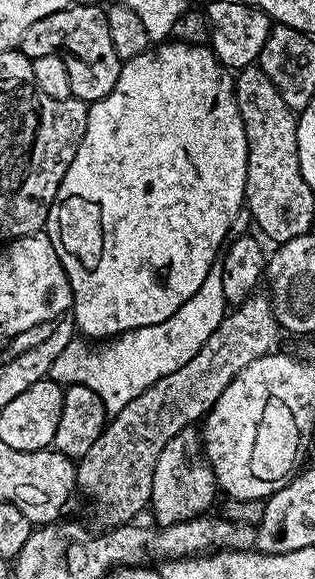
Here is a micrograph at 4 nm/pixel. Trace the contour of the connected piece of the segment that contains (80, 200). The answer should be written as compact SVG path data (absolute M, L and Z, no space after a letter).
M164 41L148 46L147 50L137 57L126 60L119 68L117 85L113 85L109 94L87 108L85 137L81 137L77 157L73 165L69 165L57 189L57 197L49 209L45 228L45 234L49 241L53 241L53 249L57 249L57 257L71 286L71 310L75 313L76 328L87 327L86 334L92 340L106 341L123 331L141 329L145 325L157 325L165 321L165 317L173 317L173 313L177 313L177 309L181 309L181 305L189 301L189 297L193 297L197 289L201 289L201 281L205 281L209 269L220 258L221 248L232 234L231 226L234 225L239 210L244 210L246 193L247 138L241 113L237 109L233 75L211 52L210 46L198 47L188 43Z

